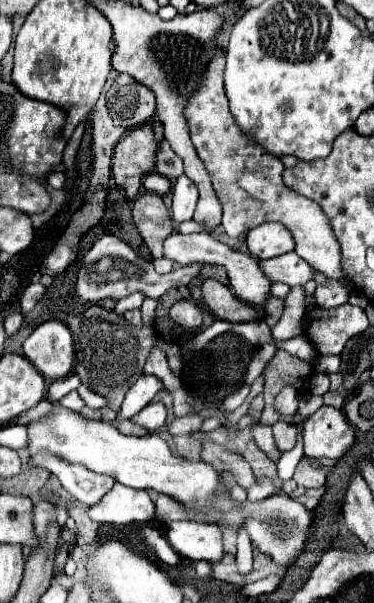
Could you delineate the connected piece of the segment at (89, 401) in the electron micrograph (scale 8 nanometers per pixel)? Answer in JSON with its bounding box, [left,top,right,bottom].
[78,386,108,408]

